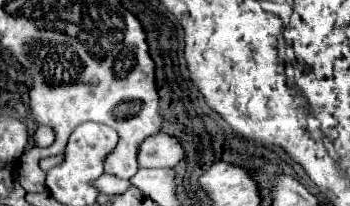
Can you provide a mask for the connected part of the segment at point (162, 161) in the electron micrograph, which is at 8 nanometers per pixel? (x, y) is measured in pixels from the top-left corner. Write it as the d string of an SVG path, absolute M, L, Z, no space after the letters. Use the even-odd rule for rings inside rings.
M155 133L141 143L137 153L137 163L139 167L145 167L145 169L175 167L183 157L185 157L185 151L179 139L165 133Z

